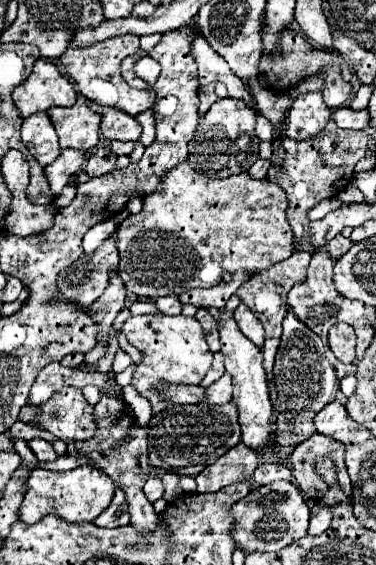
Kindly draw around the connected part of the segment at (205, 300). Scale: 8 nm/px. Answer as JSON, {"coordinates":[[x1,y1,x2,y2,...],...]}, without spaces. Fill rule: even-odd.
{"coordinates":[[237,272,231,282,219,282,217,286,213,288,193,288,193,290,187,290,185,294,181,294,181,302,183,304,193,304,197,308,201,306,215,306,215,308,225,308,225,302,229,300,229,296,243,284,251,278,253,274,249,272]]}

